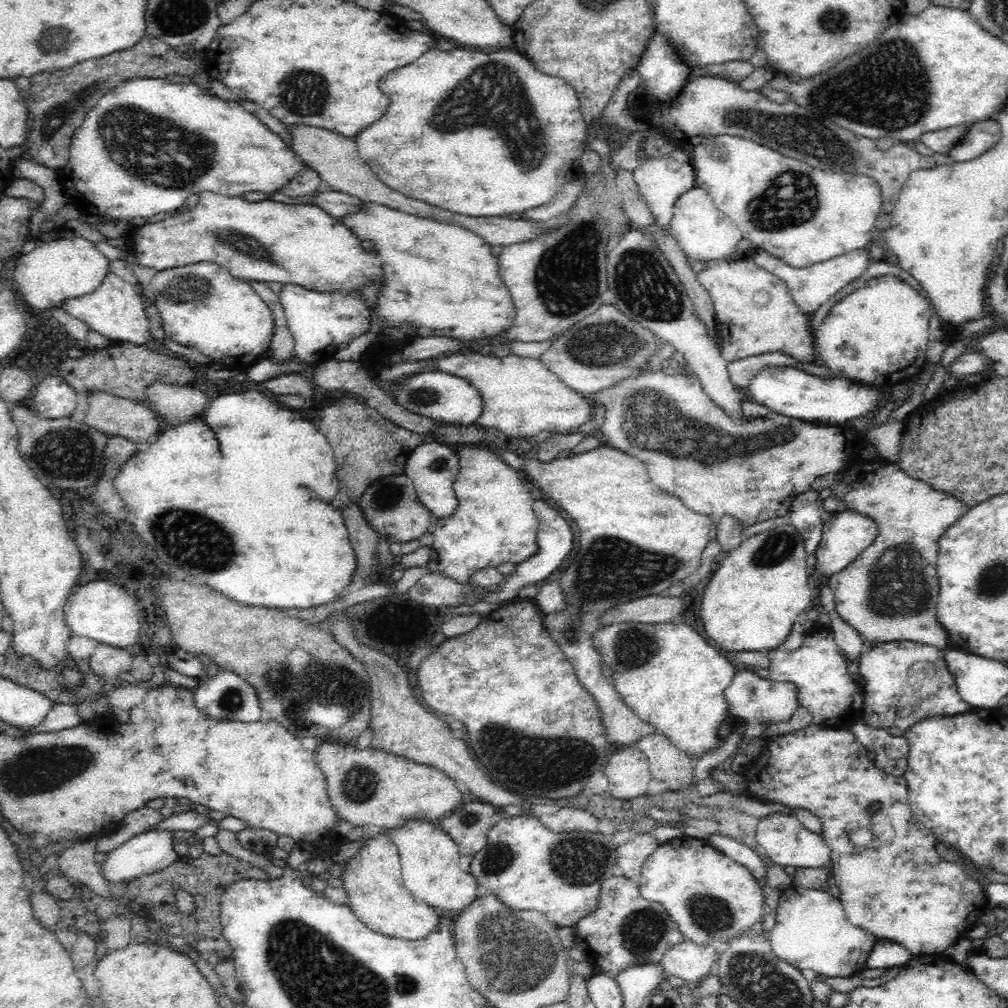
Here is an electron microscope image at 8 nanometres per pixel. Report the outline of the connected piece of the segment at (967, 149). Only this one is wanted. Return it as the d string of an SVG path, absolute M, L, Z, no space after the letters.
M986 120L970 124L966 133L950 148L947 155L953 162L968 162L990 151L1001 134L996 121Z

